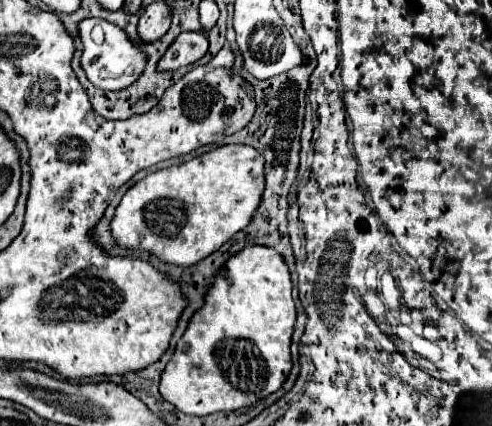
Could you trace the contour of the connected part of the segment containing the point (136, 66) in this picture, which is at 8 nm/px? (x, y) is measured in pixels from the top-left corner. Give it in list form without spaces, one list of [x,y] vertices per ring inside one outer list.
[[[86,18],[80,22],[80,38],[84,42],[82,52],[82,68],[88,80],[102,90],[124,90],[132,86],[138,76],[144,72],[146,54],[128,38],[126,30],[120,26],[102,20],[102,18]]]

